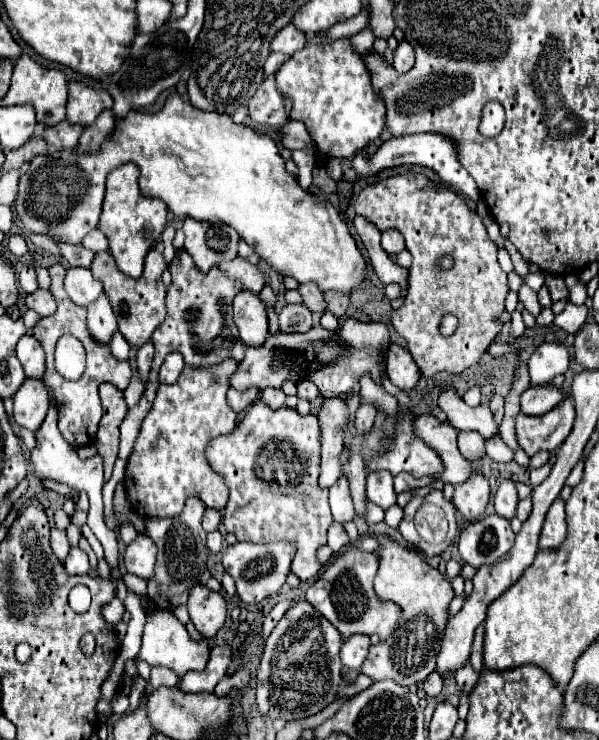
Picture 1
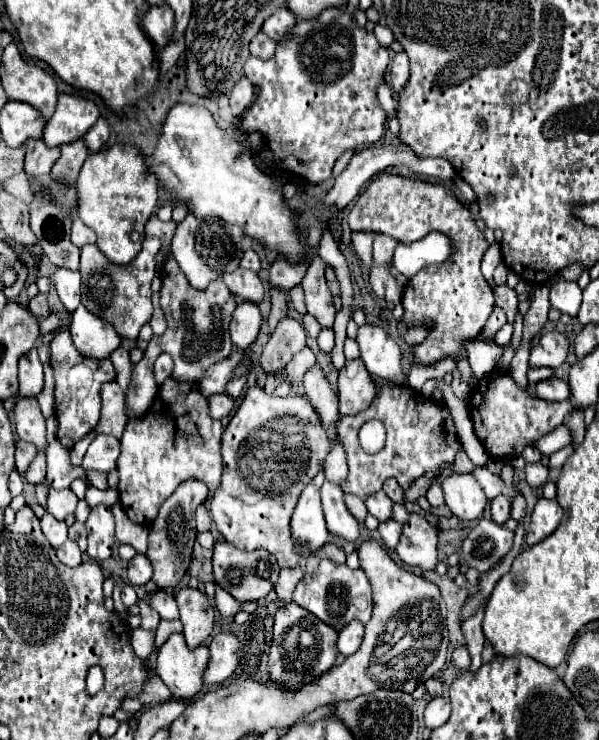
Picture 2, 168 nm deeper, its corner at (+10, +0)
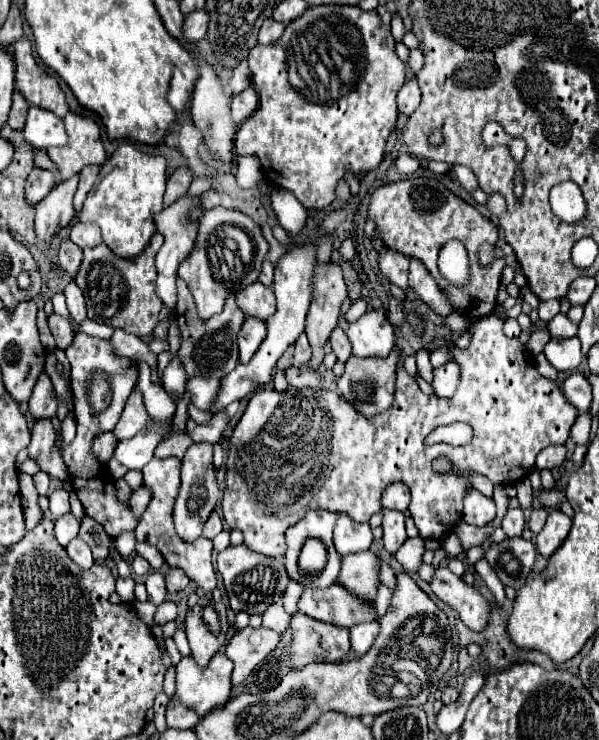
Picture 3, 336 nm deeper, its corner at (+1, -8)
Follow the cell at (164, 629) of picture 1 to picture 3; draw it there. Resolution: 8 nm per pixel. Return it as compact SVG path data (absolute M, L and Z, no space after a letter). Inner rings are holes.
M222 650L210 660L206 668L198 668L192 656L182 658L180 664L176 666L176 698L182 700L182 704L186 704L188 708L192 708L200 718L204 718L214 708L224 706L230 700L230 692L232 692L230 676L232 676L232 664Z

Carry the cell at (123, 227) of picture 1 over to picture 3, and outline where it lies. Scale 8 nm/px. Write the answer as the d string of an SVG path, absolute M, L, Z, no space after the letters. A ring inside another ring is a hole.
M132 144L118 146L112 156L102 164L98 180L94 182L84 208L78 218L94 222L102 230L104 244L118 256L130 258L146 248L150 236L156 232L154 214L160 212L166 188L166 160L162 156L148 156L138 152Z

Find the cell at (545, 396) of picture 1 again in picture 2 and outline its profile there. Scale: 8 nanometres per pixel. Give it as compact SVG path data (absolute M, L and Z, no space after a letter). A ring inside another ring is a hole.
M549 378L549 380L541 380L535 384L533 394L541 400L551 400L551 402L561 402L569 398L569 384L567 380L559 380L559 378Z

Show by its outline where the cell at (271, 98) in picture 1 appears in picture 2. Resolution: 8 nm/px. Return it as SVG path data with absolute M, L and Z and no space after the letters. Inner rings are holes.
M243 76L243 80L237 82L237 88L233 88L233 94L229 96L233 116L241 118L243 112L253 104L253 100L255 100L255 86Z

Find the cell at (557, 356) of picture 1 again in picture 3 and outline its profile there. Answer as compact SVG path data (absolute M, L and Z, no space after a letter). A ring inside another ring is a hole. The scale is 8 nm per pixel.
M552 338L544 346L546 358L552 362L552 366L560 372L564 370L574 370L582 362L582 352L580 352L580 340L574 338Z

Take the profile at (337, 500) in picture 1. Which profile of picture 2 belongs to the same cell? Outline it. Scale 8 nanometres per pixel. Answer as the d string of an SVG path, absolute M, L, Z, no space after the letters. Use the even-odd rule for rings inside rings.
M326 480L321 487L321 504L329 532L355 542L359 538L359 524L345 508L341 488Z

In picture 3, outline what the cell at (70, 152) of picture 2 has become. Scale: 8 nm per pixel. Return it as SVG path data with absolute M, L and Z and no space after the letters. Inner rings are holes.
M72 176L66 182L60 182L38 206L36 206L36 220L34 232L40 242L50 244L58 230L66 228L74 220L72 196L78 186L78 176Z

